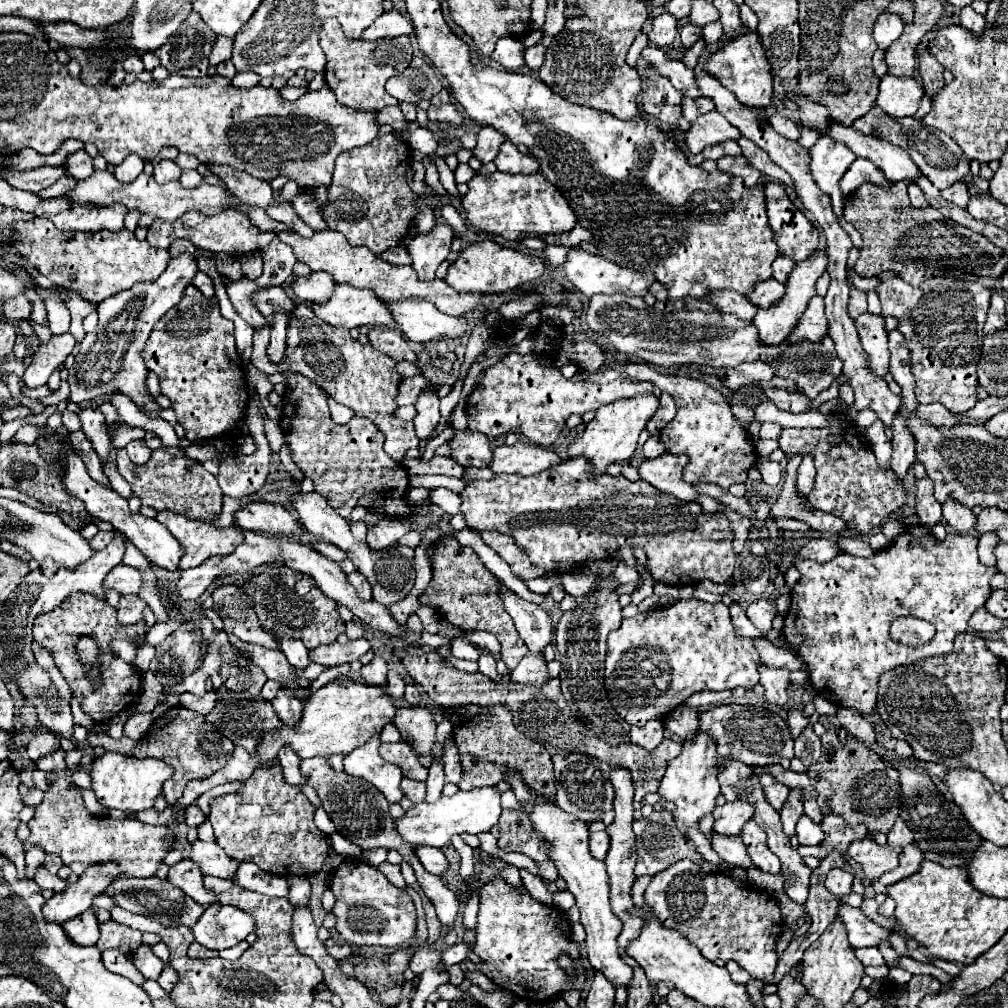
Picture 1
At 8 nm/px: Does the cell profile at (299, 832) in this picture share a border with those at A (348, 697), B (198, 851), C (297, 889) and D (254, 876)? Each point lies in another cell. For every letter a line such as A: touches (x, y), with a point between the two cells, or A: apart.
A: touches (251, 774)
B: touches (226, 851)
C: touches (298, 874)
D: touches (263, 869)

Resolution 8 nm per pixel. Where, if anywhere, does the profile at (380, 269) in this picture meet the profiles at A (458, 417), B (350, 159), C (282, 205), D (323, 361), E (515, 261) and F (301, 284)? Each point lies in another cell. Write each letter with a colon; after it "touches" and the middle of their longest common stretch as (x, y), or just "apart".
A: apart
B: touches (350, 243)
C: touches (302, 235)
D: apart
E: touches (462, 291)
F: touches (327, 273)

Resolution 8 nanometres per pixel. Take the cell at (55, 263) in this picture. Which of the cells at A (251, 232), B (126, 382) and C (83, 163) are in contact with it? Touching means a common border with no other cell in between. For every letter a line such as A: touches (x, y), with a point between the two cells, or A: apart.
A: touches (154, 245)
B: touches (136, 283)
C: apart

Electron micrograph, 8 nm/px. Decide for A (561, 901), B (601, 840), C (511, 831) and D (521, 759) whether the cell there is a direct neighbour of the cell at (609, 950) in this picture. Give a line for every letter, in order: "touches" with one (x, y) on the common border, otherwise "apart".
A: touches (573, 895)
B: touches (589, 850)
C: touches (535, 829)
D: touches (520, 778)

